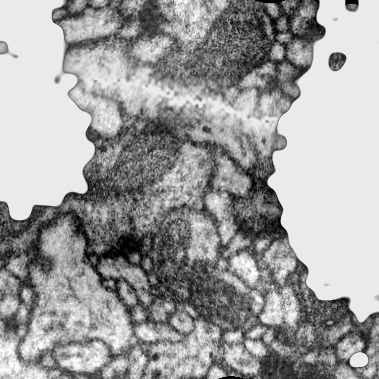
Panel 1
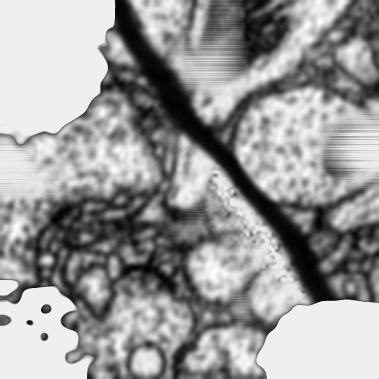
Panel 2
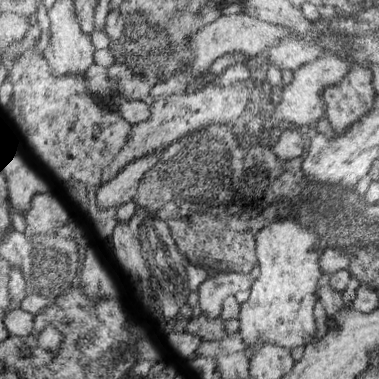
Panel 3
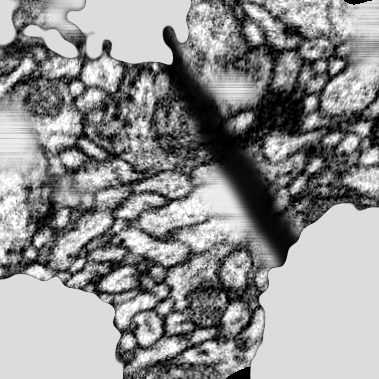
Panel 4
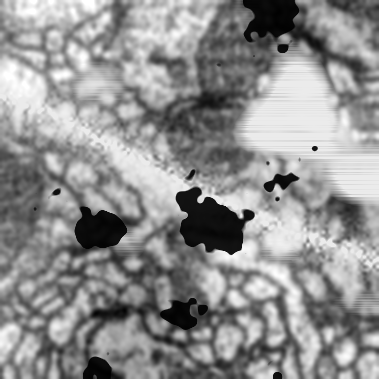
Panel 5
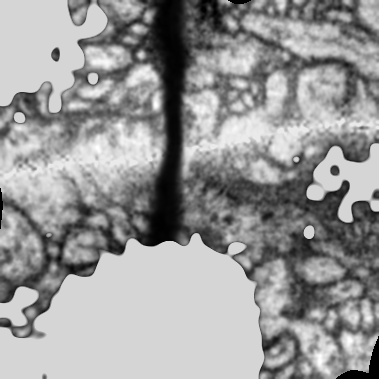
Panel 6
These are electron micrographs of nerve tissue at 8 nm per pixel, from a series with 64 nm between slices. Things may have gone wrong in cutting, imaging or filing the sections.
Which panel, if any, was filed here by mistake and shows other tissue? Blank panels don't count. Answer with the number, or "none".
2

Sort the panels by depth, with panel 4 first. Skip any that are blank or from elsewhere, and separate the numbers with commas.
4, 5, 6, 1, 3

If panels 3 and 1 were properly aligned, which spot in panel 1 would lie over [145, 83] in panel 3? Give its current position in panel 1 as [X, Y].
[231, 76]

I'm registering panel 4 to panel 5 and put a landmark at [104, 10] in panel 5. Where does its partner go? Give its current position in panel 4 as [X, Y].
[257, 8]

